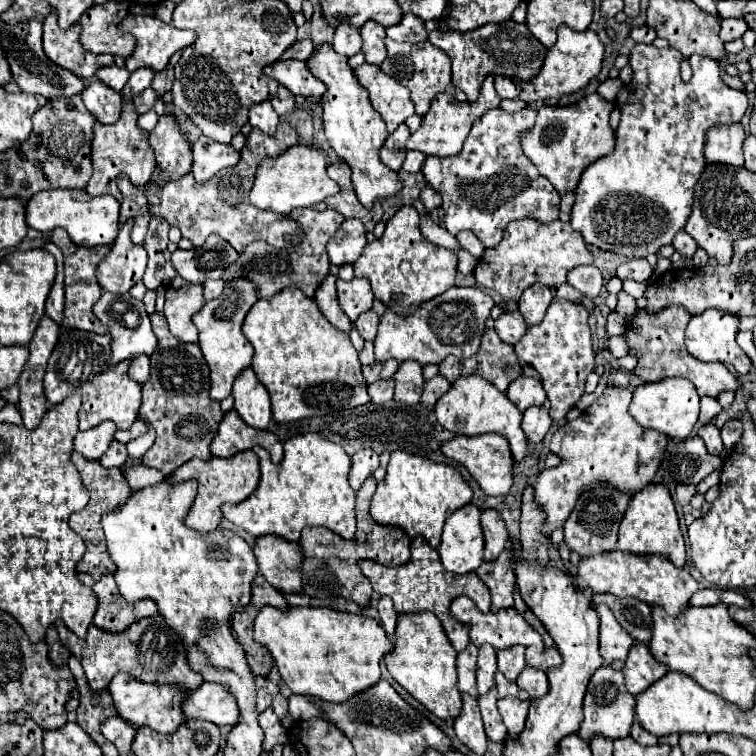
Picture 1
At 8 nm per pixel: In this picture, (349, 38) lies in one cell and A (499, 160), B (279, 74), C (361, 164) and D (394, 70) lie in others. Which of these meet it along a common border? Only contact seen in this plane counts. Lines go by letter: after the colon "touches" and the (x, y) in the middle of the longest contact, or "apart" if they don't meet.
A: apart
B: apart
C: touches (337, 51)
D: apart

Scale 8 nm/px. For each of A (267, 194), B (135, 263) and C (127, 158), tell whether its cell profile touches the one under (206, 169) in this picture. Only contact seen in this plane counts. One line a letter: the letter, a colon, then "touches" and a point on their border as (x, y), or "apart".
A: apart
B: apart
C: apart

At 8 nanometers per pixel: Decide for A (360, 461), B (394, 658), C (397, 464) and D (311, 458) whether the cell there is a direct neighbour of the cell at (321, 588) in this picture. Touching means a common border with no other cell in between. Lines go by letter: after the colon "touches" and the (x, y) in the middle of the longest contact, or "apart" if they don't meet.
A: touches (363, 481)
B: apart
C: touches (385, 523)
D: touches (331, 529)

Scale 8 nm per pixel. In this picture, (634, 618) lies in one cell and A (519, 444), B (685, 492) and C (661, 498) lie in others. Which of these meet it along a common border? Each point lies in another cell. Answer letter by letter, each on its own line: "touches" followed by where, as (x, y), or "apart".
A: apart
B: apart
C: apart

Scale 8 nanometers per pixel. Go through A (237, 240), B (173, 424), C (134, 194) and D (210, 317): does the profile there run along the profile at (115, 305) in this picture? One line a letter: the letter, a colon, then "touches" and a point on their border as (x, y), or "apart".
A: apart
B: touches (157, 342)
C: apart
D: apart

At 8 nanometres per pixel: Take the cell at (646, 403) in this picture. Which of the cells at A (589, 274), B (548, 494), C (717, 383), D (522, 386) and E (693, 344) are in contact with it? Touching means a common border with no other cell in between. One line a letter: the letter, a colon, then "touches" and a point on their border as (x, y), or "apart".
A: apart
B: touches (640, 423)
C: touches (676, 376)
D: apart
E: apart

